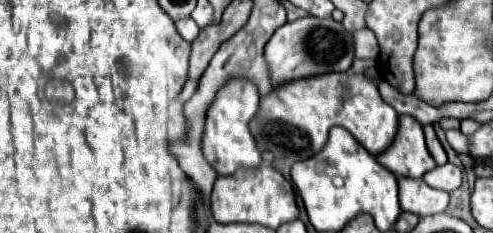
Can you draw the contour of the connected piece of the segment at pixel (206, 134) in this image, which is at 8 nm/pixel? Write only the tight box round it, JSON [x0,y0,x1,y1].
[201,77,261,175]

